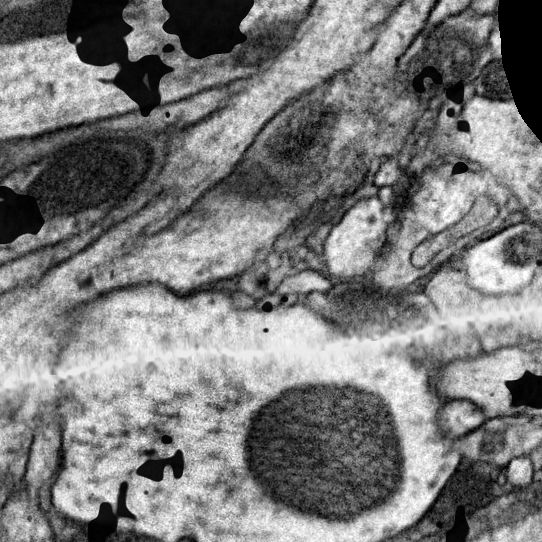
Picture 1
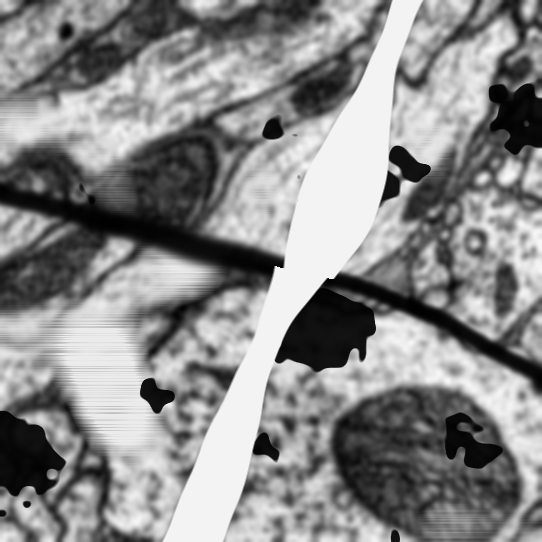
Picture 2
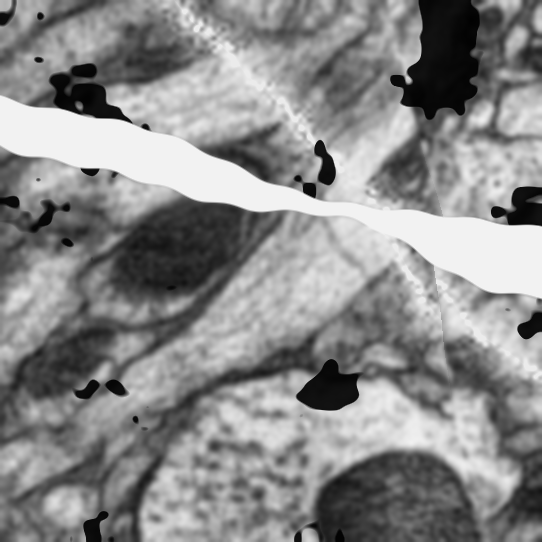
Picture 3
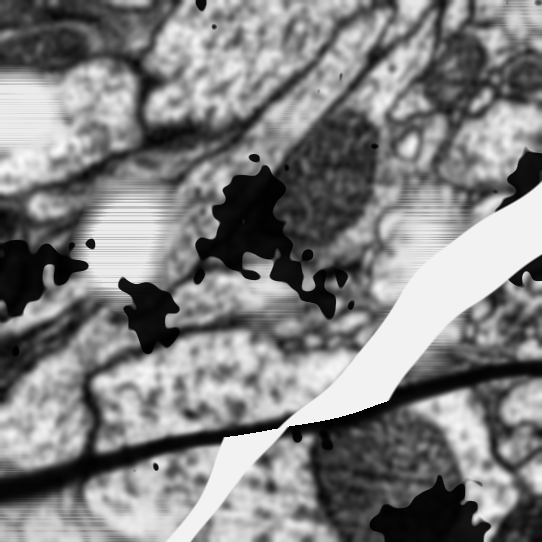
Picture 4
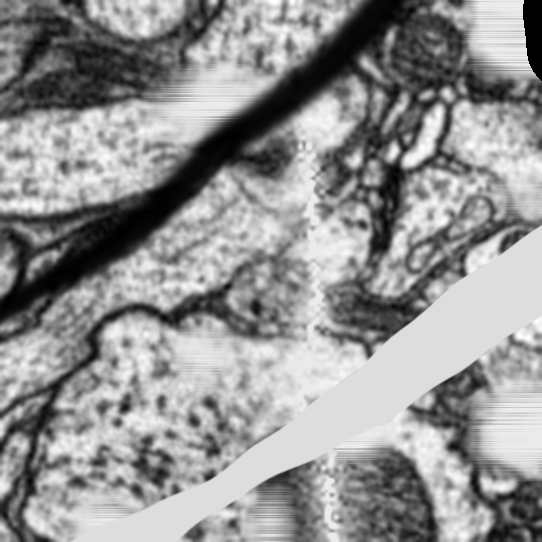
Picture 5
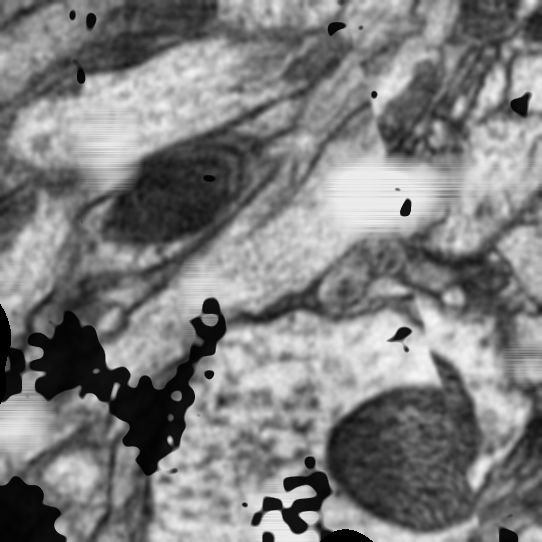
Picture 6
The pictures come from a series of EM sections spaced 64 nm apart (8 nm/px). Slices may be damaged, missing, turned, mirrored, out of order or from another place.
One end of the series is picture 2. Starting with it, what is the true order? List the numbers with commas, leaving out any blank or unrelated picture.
2, 3, 6, 5, 1, 4

